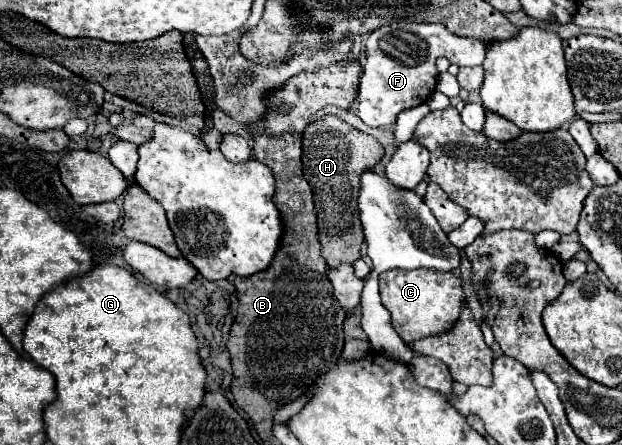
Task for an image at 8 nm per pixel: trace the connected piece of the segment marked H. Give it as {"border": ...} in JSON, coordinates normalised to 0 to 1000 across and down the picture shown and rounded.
{"border":[[[521,261],[489,292],[486,337],[489,400],[502,418],[511,476],[511,535],[518,548],[518,580],[524,584],[527,602],[566,593],[579,580],[579,557],[585,544],[585,521],[576,485],[579,396],[614,360],[617,333],[605,310],[566,288],[543,261]]]}

